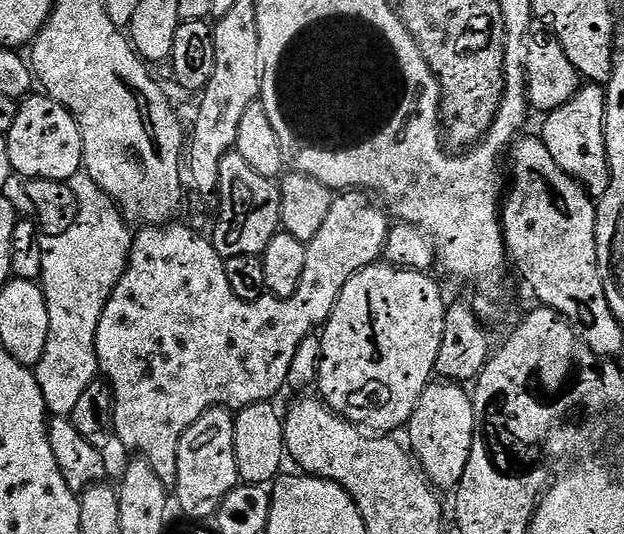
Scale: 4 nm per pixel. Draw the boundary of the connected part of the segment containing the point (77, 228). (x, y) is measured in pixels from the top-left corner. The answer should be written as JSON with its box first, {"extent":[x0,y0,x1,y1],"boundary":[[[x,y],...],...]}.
{"extent":[33,171,134,417],"boundary":[[[85,171],[76,174],[68,184],[72,187],[72,191],[76,195],[76,203],[78,204],[76,223],[72,223],[72,227],[68,227],[68,231],[64,231],[64,235],[43,236],[40,243],[40,251],[42,252],[42,276],[40,284],[44,299],[48,303],[48,319],[50,322],[48,323],[48,343],[44,347],[44,355],[40,359],[40,363],[33,366],[36,383],[40,383],[40,395],[44,395],[46,412],[56,417],[69,417],[72,411],[76,411],[76,402],[80,399],[80,395],[84,395],[84,391],[88,391],[88,387],[93,381],[99,380],[100,370],[98,367],[98,356],[96,355],[96,331],[100,327],[100,315],[104,315],[104,307],[108,303],[116,283],[120,283],[120,279],[124,275],[126,264],[130,262],[130,248],[134,242],[131,226],[118,210],[118,204]]]}

